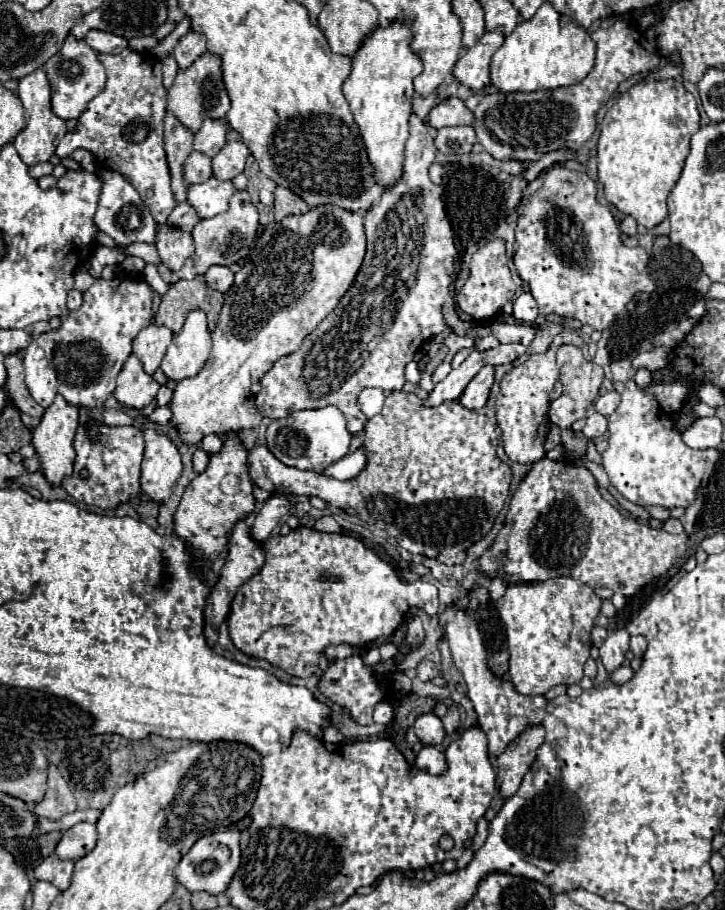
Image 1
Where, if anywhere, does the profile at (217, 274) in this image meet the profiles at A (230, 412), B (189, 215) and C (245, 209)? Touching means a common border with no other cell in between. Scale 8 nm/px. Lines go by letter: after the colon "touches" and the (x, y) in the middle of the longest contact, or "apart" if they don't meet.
A: touches (232, 284)
B: apart
C: touches (214, 264)

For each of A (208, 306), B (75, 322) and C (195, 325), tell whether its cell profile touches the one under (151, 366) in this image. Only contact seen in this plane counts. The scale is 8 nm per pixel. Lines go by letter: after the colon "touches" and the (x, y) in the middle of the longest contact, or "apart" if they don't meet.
A: touches (165, 326)
B: touches (137, 334)
C: touches (166, 350)

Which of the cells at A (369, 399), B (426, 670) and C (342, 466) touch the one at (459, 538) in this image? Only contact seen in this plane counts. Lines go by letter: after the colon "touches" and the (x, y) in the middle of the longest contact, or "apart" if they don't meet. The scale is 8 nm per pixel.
A: touches (382, 407)
B: apart
C: touches (353, 476)

